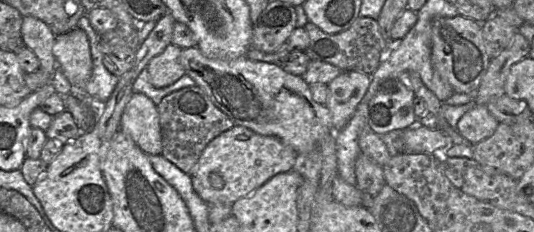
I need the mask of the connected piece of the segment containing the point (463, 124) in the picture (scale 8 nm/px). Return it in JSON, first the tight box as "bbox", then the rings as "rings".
{"bbox":[456,104,499,145],"rings":[[[475,104],[458,121],[456,130],[471,145],[490,137],[499,122],[488,111],[486,105]]]}

